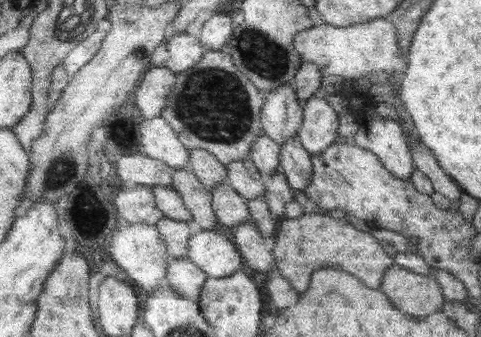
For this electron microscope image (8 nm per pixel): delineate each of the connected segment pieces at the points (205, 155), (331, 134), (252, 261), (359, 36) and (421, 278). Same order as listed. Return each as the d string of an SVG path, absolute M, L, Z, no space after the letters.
M191 150L189 168L194 171L197 178L205 184L209 190L214 190L216 185L226 181L226 166L207 150Z
M311 97L302 108L303 121L297 138L306 152L320 154L340 138L338 114L322 98Z
M250 222L242 223L236 228L234 240L245 258L246 264L256 272L272 270L274 262L270 243L260 234L260 231Z
M375 18L345 27L335 27L326 23L312 25L294 37L293 47L302 62L311 62L318 66L322 76L340 76L351 82L359 78L380 78L381 72L388 74L386 79L392 81L392 75L404 79L406 54L401 53L397 41L397 32L387 18Z
M394 263L387 268L380 290L390 298L394 308L412 316L440 312L446 301L434 276L420 275Z

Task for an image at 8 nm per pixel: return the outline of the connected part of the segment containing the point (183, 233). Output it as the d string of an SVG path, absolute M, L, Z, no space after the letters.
M165 217L159 222L158 228L165 235L169 254L178 259L188 259L190 256L190 237L195 229L193 223Z

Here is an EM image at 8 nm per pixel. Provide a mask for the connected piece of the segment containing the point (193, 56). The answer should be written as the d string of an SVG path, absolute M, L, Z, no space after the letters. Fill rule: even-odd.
M179 33L168 40L167 45L170 59L164 64L165 67L176 73L184 73L197 66L204 56L204 48L198 38L189 33Z

